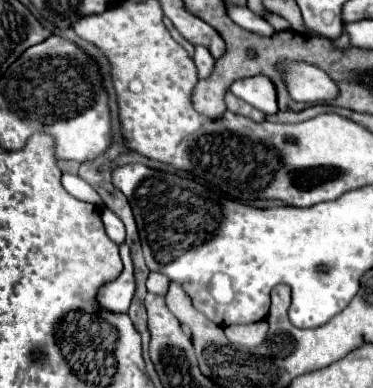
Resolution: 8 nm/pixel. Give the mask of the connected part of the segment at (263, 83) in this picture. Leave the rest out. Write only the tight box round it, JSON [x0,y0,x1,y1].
[230,76,276,108]

